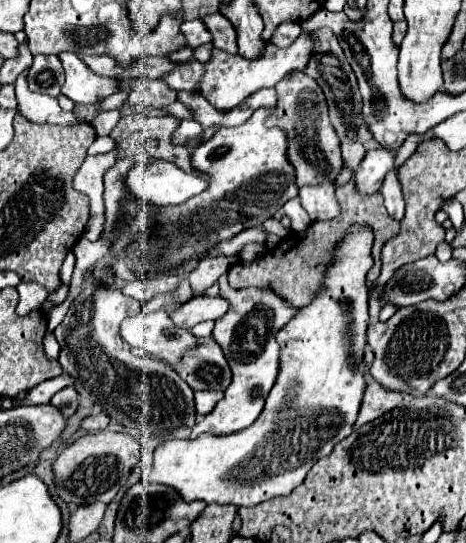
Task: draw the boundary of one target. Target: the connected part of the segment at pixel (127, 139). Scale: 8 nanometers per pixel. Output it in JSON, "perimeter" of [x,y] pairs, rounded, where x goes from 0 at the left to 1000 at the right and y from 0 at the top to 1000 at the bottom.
{"perimeter":[[[281,210],[281,214],[268,214],[260,217],[260,225],[242,236],[238,243],[238,254],[251,258],[251,273],[255,273],[255,291],[264,287],[281,287],[290,291],[298,280],[315,280],[320,287],[337,291],[337,295],[371,295],[371,302],[380,302],[384,309],[393,309],[397,317],[410,317],[410,320],[427,320],[440,328],[440,320],[431,320],[427,313],[418,313],[410,306],[410,280],[393,269],[371,269],[367,265],[367,247],[371,239],[384,232],[388,217],[380,214],[311,214],[311,210]]]}

